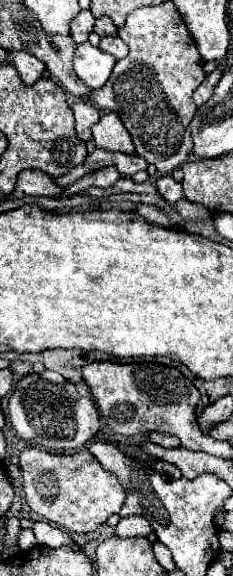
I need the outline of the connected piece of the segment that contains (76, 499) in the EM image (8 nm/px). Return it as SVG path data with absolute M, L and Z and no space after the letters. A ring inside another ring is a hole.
M26 447L20 453L20 469L24 479L24 495L30 509L46 521L76 533L92 532L106 519L118 514L126 491L112 471L106 471L96 457L82 449L74 455L54 455L38 447Z

